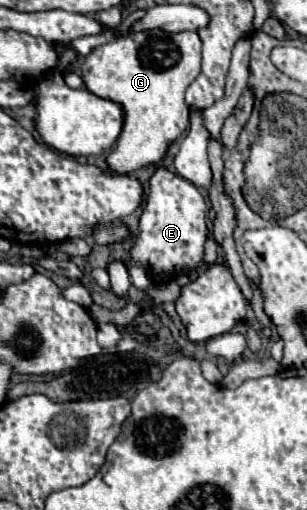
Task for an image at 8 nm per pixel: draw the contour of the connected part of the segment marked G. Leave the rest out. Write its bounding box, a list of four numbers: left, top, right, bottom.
[81,29,201,175]

